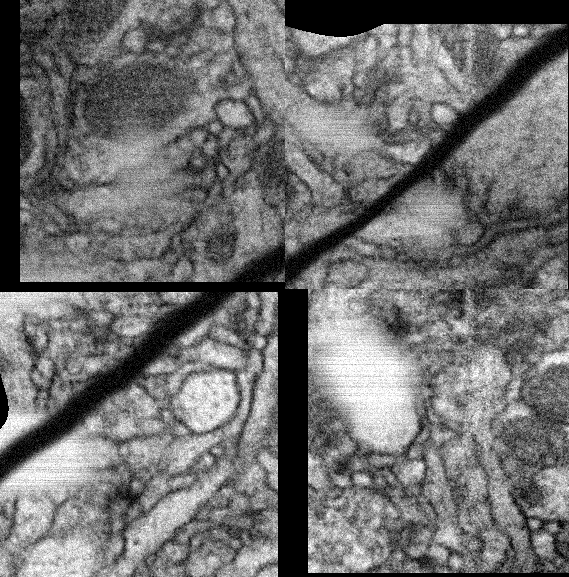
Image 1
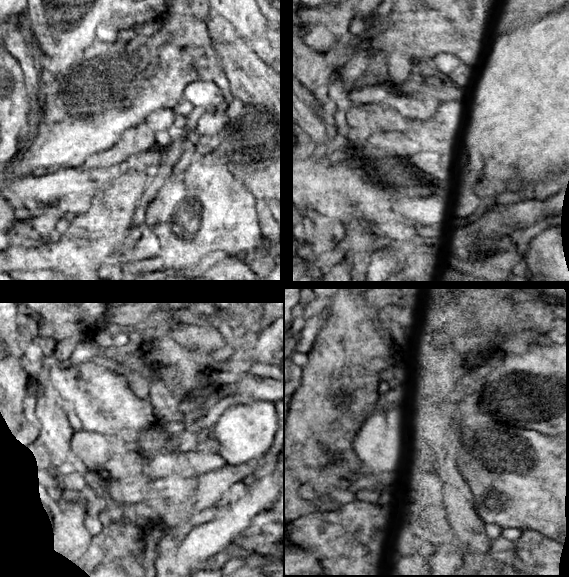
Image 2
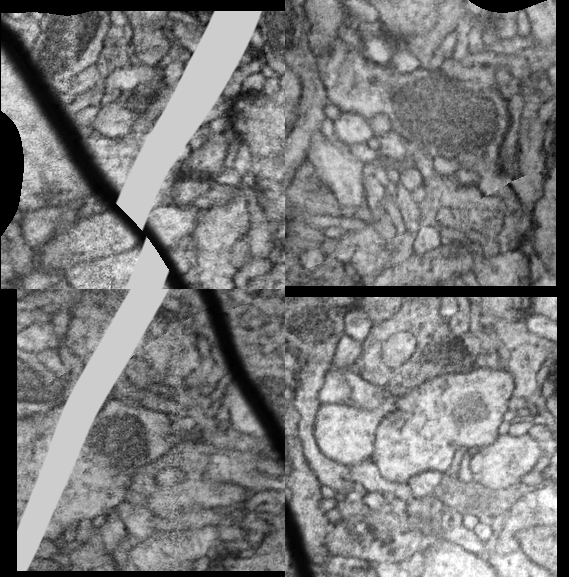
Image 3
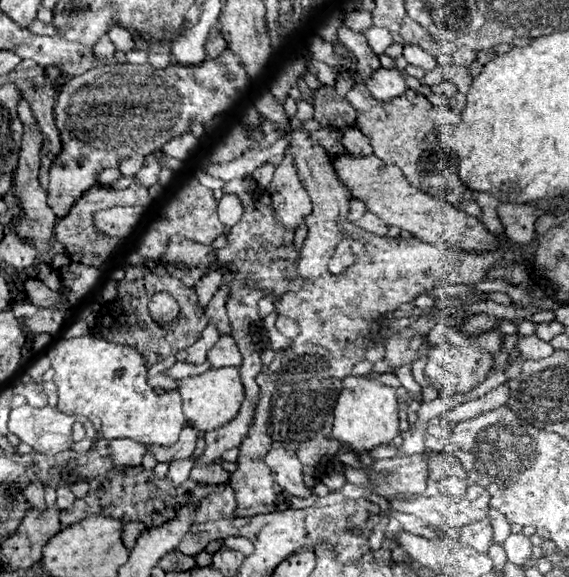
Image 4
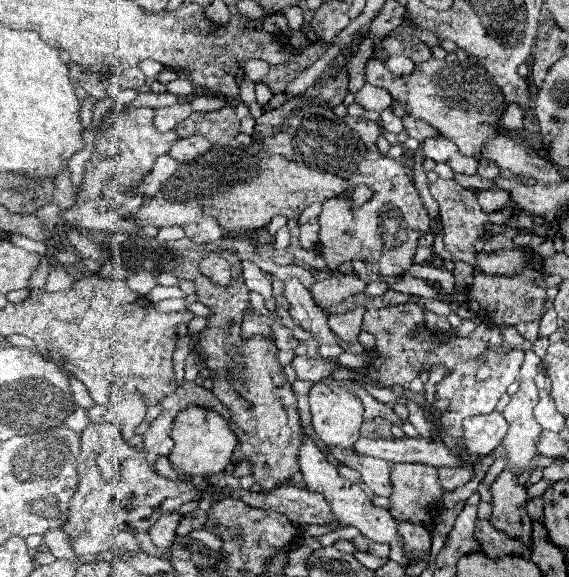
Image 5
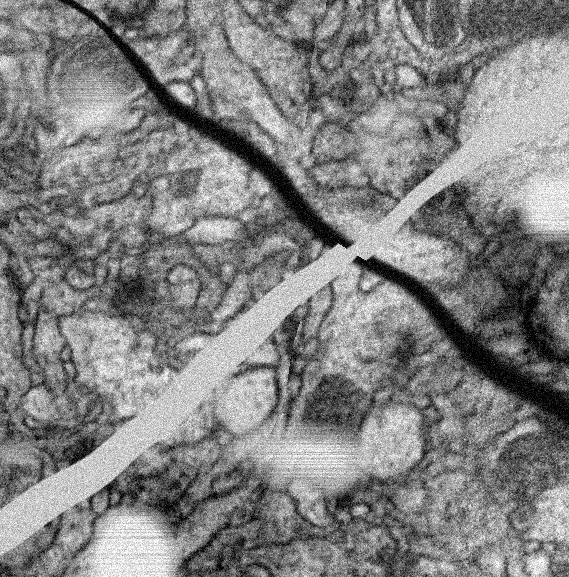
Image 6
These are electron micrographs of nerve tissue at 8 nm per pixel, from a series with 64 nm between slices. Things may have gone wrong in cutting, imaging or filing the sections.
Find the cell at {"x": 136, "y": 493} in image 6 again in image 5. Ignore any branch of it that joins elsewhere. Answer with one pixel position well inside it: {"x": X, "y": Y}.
{"x": 494, "y": 543}

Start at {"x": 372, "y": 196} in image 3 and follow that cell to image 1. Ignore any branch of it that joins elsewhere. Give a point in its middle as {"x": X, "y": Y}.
{"x": 240, "y": 156}

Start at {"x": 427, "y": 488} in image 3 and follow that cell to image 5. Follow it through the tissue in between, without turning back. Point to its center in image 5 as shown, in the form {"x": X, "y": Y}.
{"x": 457, "y": 477}

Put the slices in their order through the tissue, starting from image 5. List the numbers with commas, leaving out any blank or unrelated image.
5, 2, 1, 6, 4, 3

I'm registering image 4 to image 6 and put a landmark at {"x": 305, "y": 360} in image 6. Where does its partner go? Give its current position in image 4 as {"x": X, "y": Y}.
{"x": 275, "y": 336}

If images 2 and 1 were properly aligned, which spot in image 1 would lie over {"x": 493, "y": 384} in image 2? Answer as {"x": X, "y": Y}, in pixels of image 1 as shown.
{"x": 532, "y": 380}

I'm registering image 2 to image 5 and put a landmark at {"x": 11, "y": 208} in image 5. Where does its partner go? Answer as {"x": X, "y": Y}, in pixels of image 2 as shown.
{"x": 545, "y": 195}

